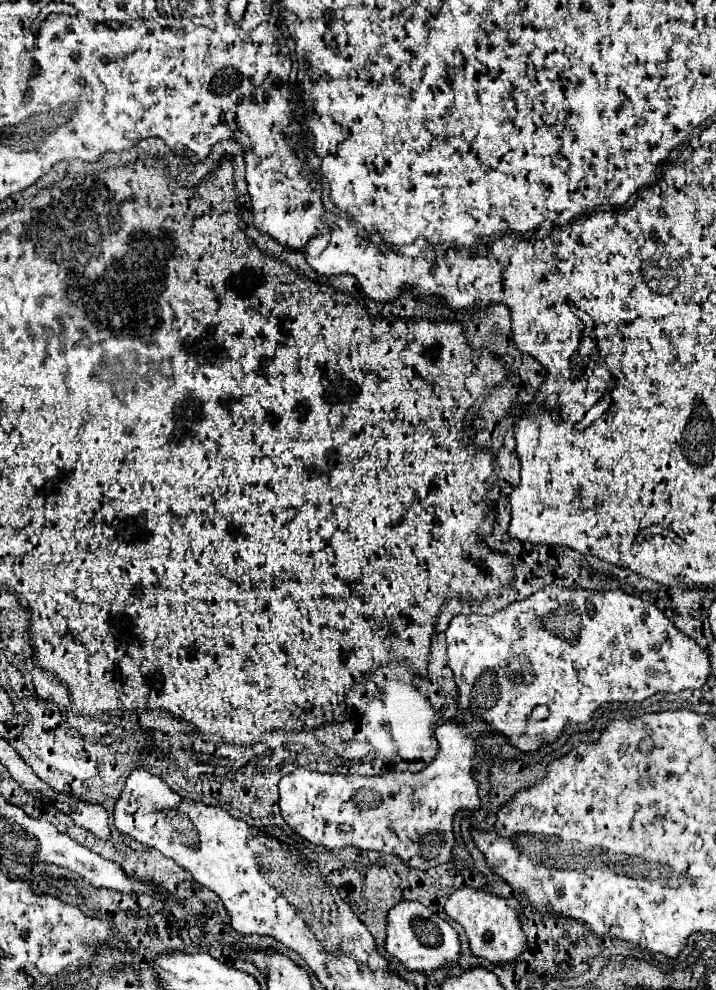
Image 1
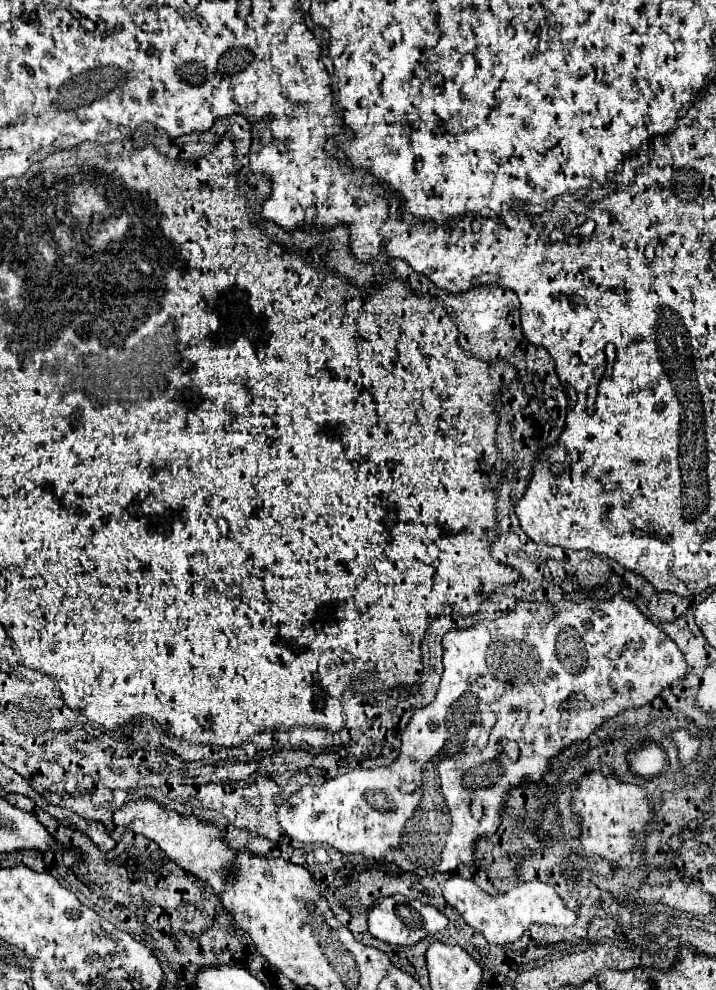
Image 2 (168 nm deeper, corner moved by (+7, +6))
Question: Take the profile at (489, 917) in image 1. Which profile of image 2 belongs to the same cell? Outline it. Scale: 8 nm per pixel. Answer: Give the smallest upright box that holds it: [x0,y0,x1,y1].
[443,876,577,946]

